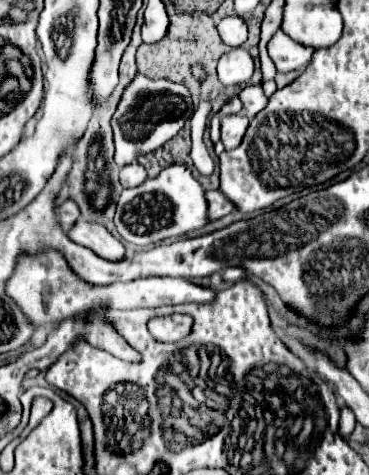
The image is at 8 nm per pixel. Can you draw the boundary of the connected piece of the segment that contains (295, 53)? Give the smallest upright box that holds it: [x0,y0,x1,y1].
[268,31,314,73]

